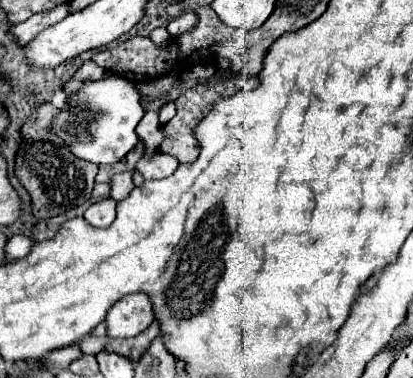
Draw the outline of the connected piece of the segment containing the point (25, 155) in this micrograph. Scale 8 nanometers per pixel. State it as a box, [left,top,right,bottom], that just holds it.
[16,103,98,219]

